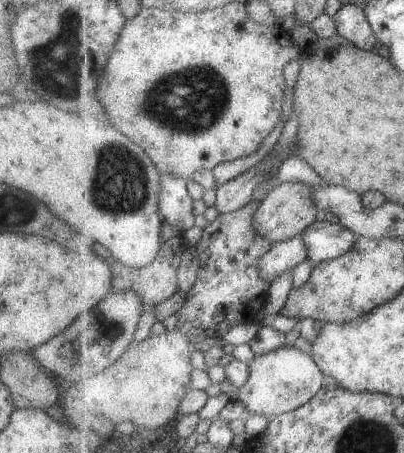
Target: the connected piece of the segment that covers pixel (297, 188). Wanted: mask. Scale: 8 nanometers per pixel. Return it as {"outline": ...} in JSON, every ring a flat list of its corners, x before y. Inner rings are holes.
{"outline":[[297,181,284,182,273,187,262,199,262,204,254,216,252,228,256,230,256,234,274,242,274,245,300,236,308,226,316,222,318,208,314,204,312,188,314,186]]}

